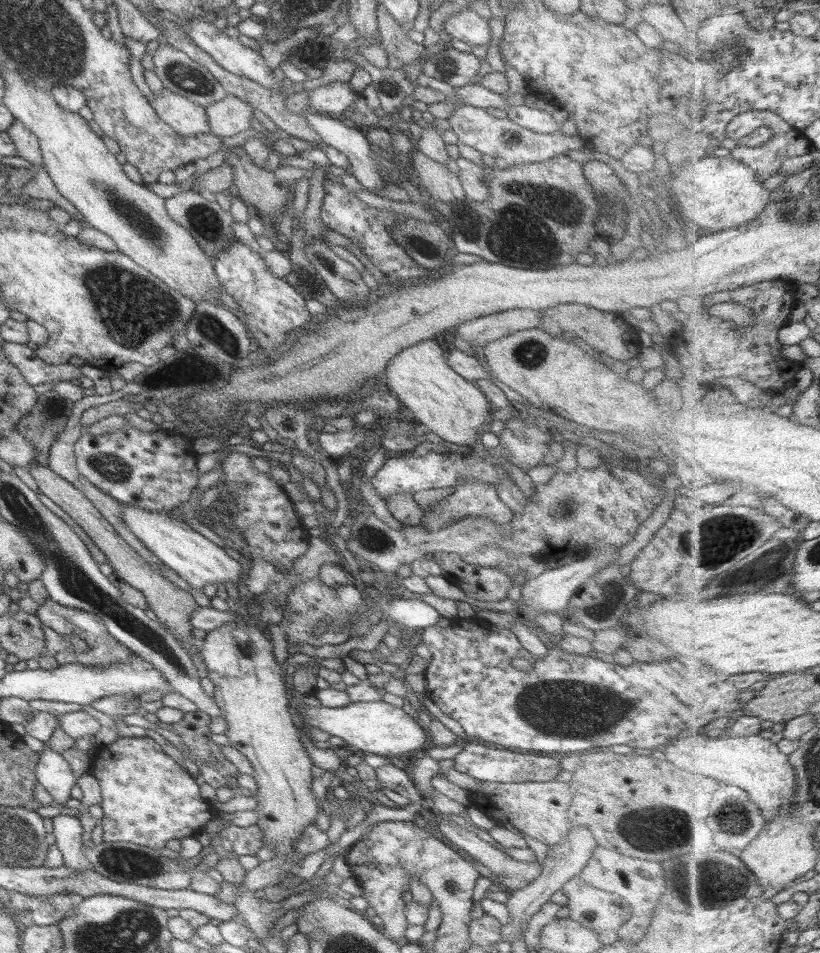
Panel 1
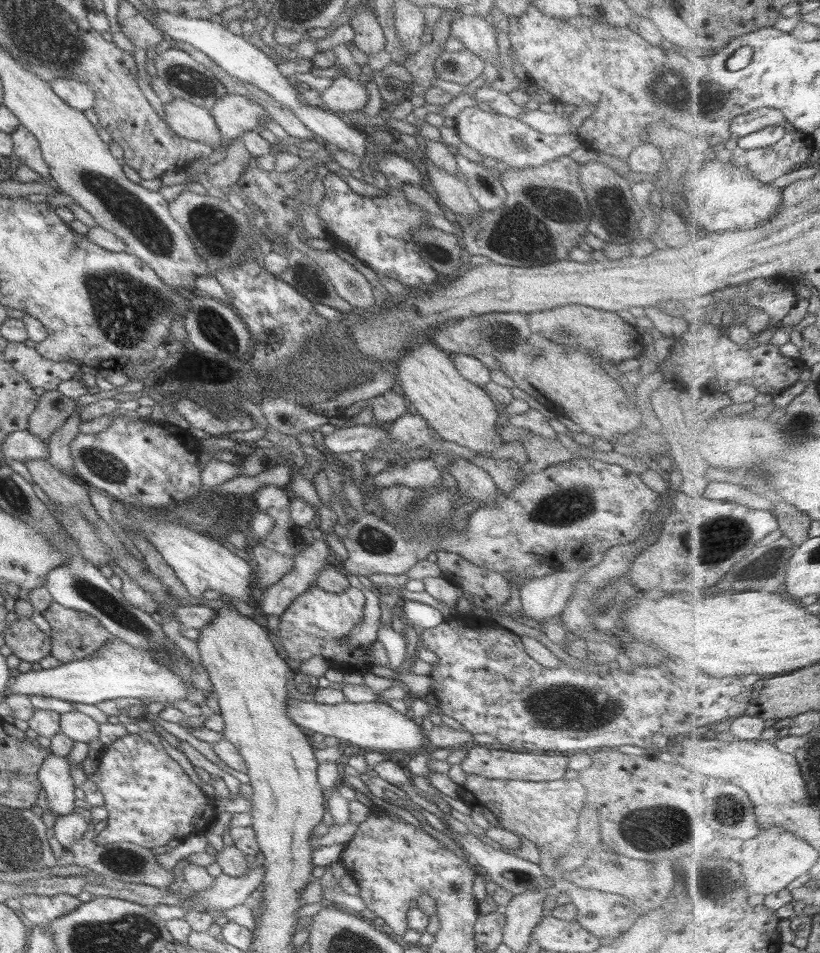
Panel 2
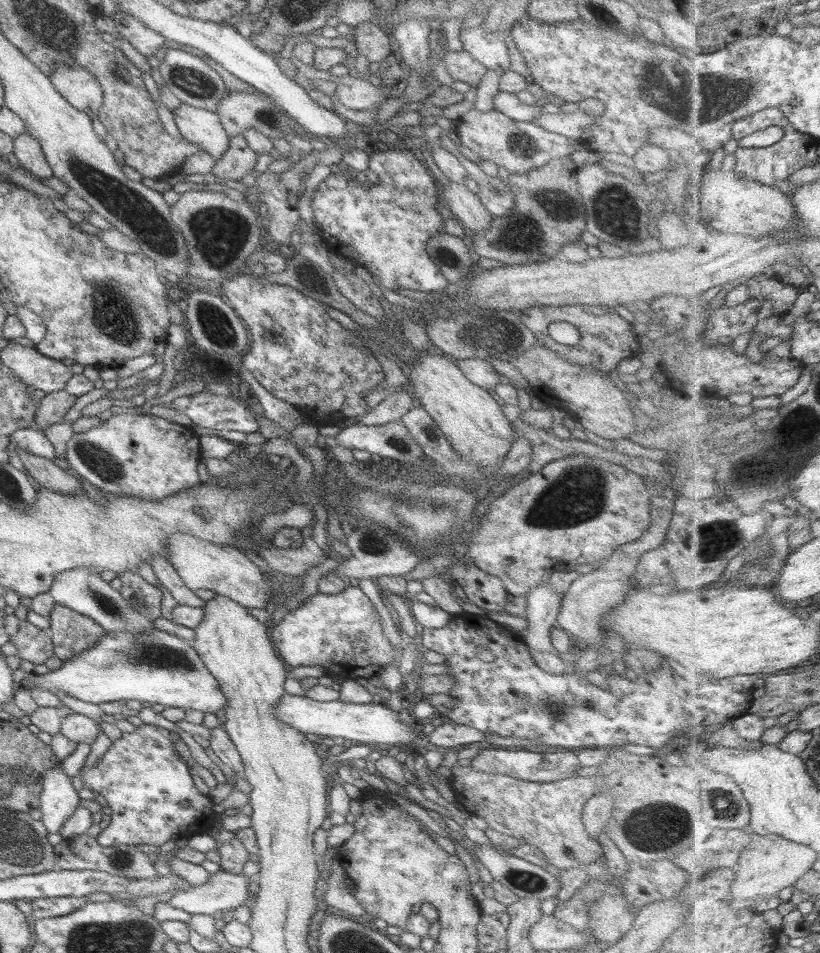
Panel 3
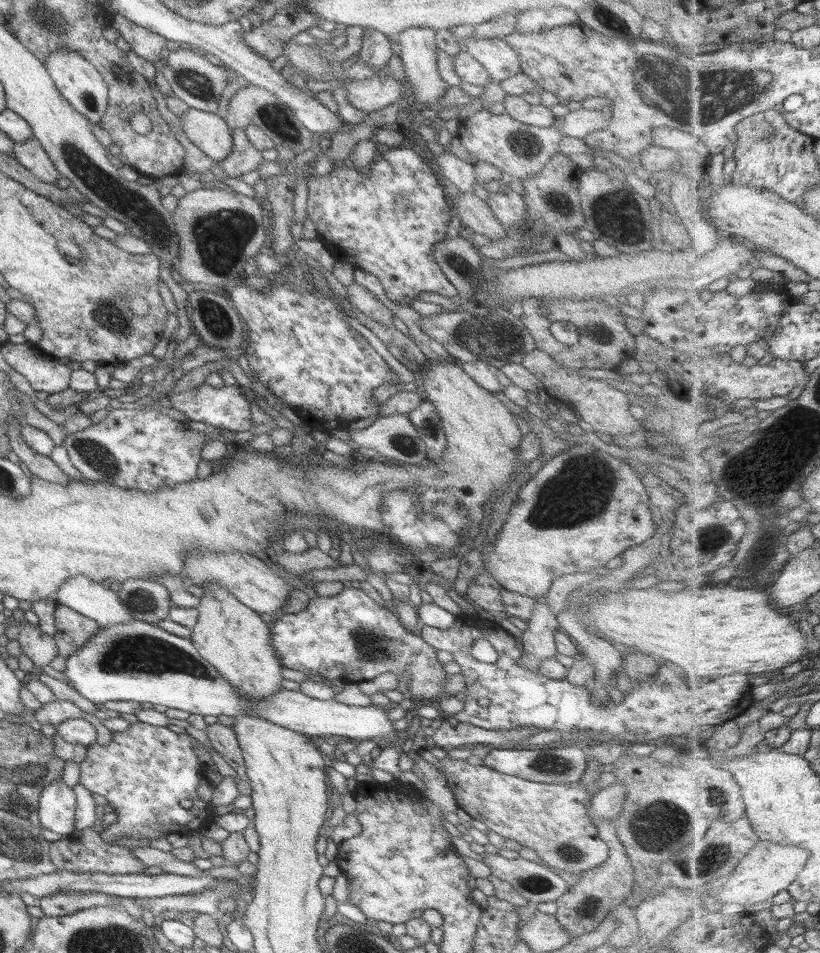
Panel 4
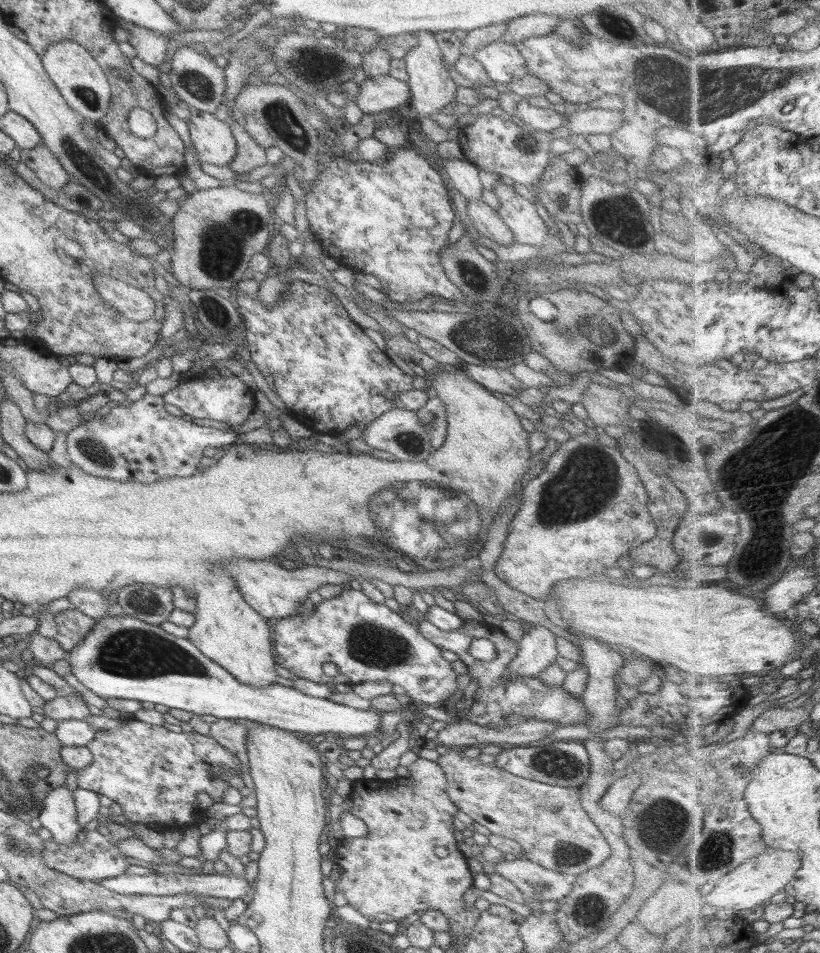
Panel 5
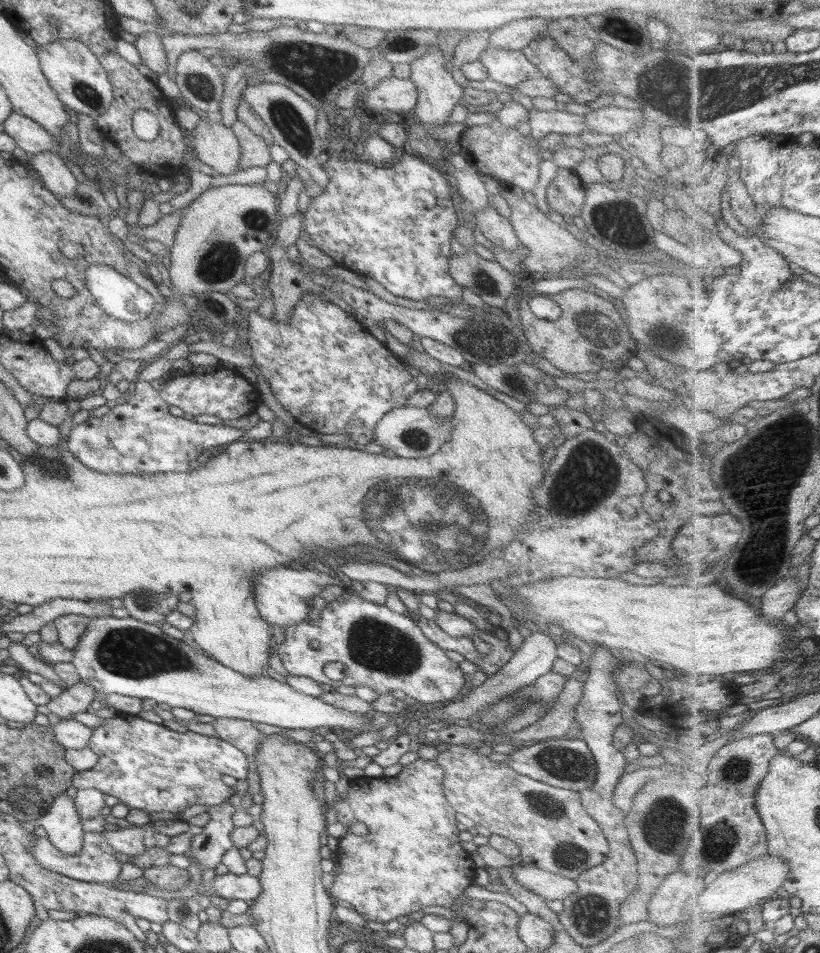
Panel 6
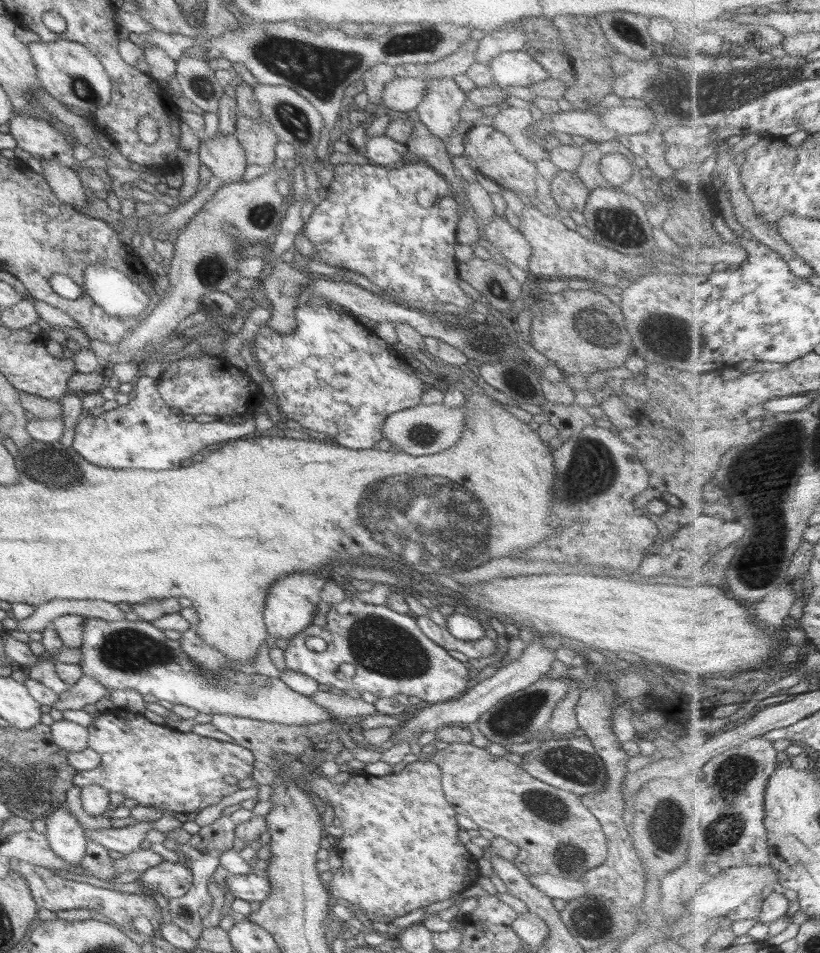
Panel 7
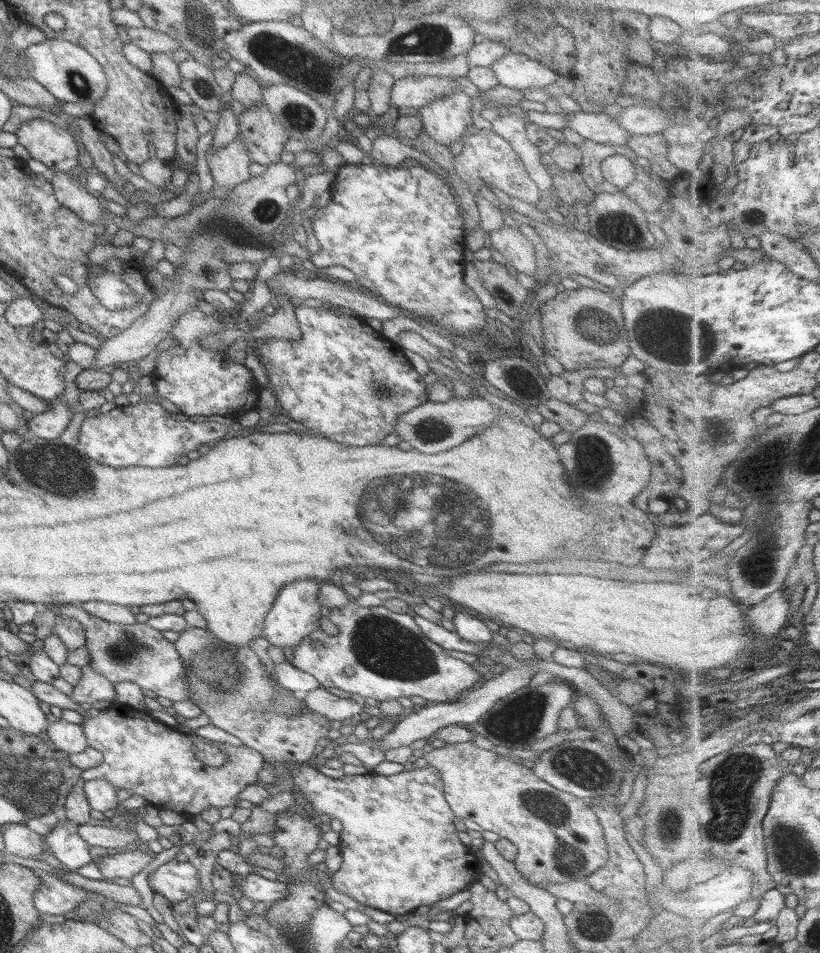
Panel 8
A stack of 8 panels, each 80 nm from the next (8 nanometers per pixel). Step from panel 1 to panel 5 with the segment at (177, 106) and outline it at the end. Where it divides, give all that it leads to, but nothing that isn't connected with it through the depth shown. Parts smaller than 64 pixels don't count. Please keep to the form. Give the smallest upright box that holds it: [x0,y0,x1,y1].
[187,107,236,166]

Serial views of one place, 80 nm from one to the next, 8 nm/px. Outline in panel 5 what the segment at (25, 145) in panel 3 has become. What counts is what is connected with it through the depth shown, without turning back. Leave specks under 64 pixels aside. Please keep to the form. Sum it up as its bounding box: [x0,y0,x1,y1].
[20,144,69,190]

